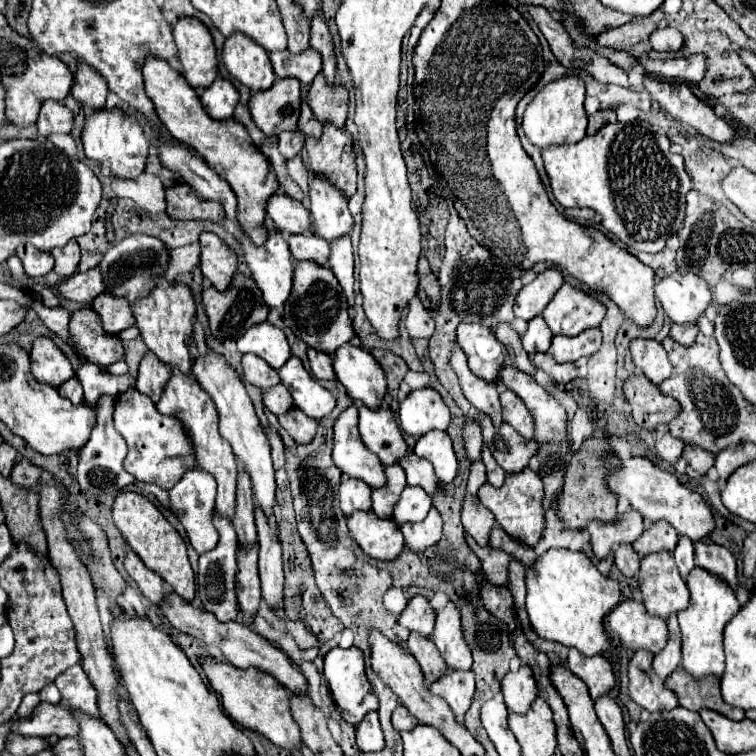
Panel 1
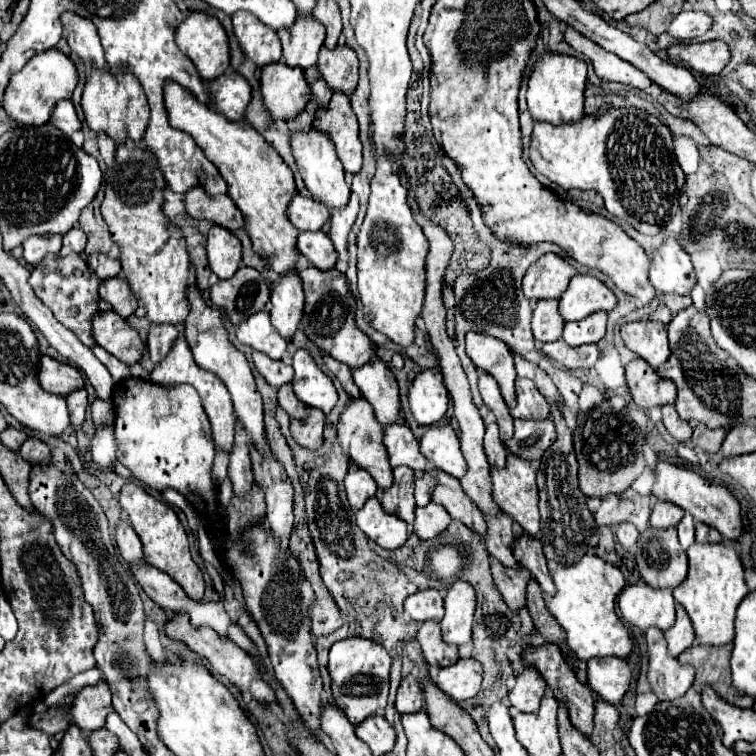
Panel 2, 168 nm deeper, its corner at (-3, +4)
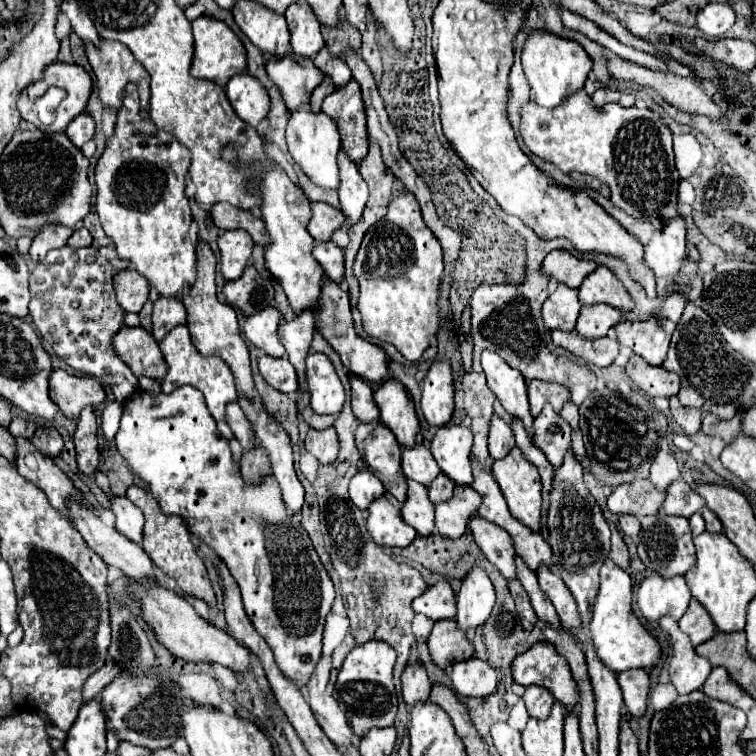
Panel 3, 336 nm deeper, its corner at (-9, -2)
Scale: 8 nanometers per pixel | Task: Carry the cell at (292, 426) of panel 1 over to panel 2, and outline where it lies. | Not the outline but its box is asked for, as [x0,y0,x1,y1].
[292,408,324,450]

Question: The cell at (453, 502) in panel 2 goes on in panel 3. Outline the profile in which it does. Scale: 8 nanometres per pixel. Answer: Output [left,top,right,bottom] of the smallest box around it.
[468,514,516,578]

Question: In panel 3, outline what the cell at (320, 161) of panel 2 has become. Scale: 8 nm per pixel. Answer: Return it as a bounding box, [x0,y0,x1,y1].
[286,104,340,190]

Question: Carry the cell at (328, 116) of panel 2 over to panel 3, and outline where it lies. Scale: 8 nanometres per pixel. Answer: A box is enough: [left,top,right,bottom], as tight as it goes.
[322,80,368,162]

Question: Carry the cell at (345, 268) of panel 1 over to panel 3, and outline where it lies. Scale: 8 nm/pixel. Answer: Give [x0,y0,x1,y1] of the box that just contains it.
[338,150,368,226]

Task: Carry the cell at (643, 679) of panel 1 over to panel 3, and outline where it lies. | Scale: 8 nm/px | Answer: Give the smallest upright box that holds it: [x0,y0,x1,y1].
[660,616,712,694]

